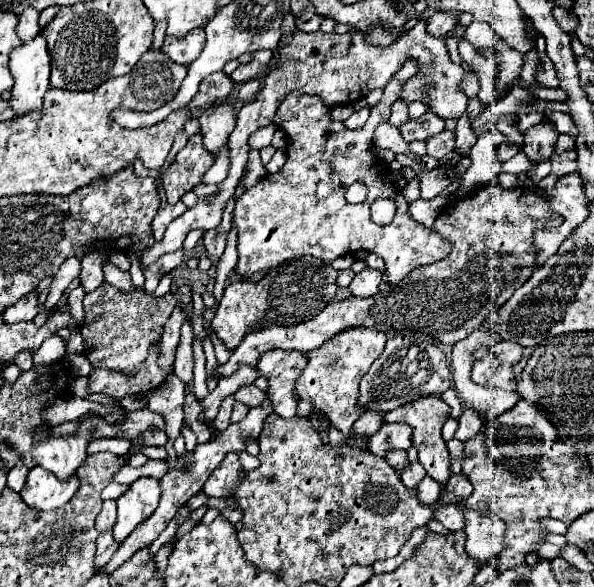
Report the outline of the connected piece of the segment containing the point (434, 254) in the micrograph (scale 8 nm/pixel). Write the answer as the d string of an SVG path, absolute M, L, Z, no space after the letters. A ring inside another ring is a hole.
M407 60L387 84L381 102L371 108L371 116L361 130L349 130L343 122L333 120L331 108L317 96L291 92L281 100L273 122L289 136L285 146L287 162L283 170L265 176L249 188L237 200L233 212L233 224L239 232L239 262L235 268L239 276L245 278L307 254L331 262L339 256L353 256L359 250L367 250L385 260L389 282L399 284L413 268L449 256L451 242L411 218L409 202L395 188L393 172L371 154L375 128L389 120L391 104L397 100L401 84L415 74L417 62ZM353 182L367 184L369 194L365 204L349 204L345 200L345 190ZM378 198L393 200L397 206L397 214L387 226L371 222L369 206Z

